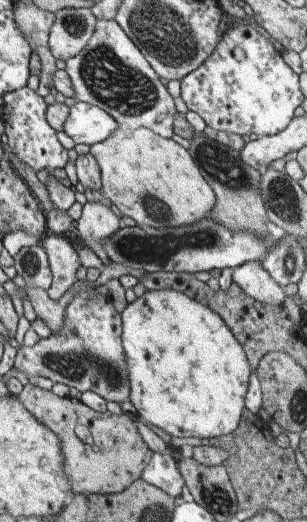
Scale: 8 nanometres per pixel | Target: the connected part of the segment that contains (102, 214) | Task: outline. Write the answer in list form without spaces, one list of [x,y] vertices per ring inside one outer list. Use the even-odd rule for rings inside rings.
[[[86,202],[82,214],[76,221],[72,235],[80,240],[82,246],[88,246],[101,259],[105,267],[111,262],[102,242],[118,232],[121,220],[112,211],[110,206],[100,202]]]

